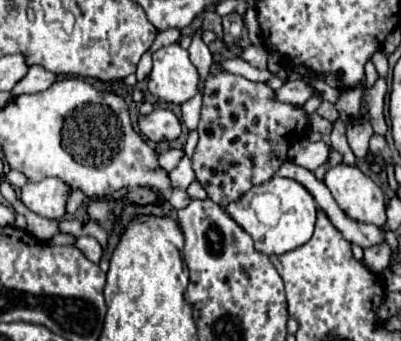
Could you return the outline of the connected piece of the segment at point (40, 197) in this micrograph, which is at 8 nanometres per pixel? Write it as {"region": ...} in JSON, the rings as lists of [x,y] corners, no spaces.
{"region":[[[48,177],[38,183],[28,183],[22,187],[22,203],[40,217],[62,219],[66,215],[66,201],[70,197],[68,185],[58,177]]]}

